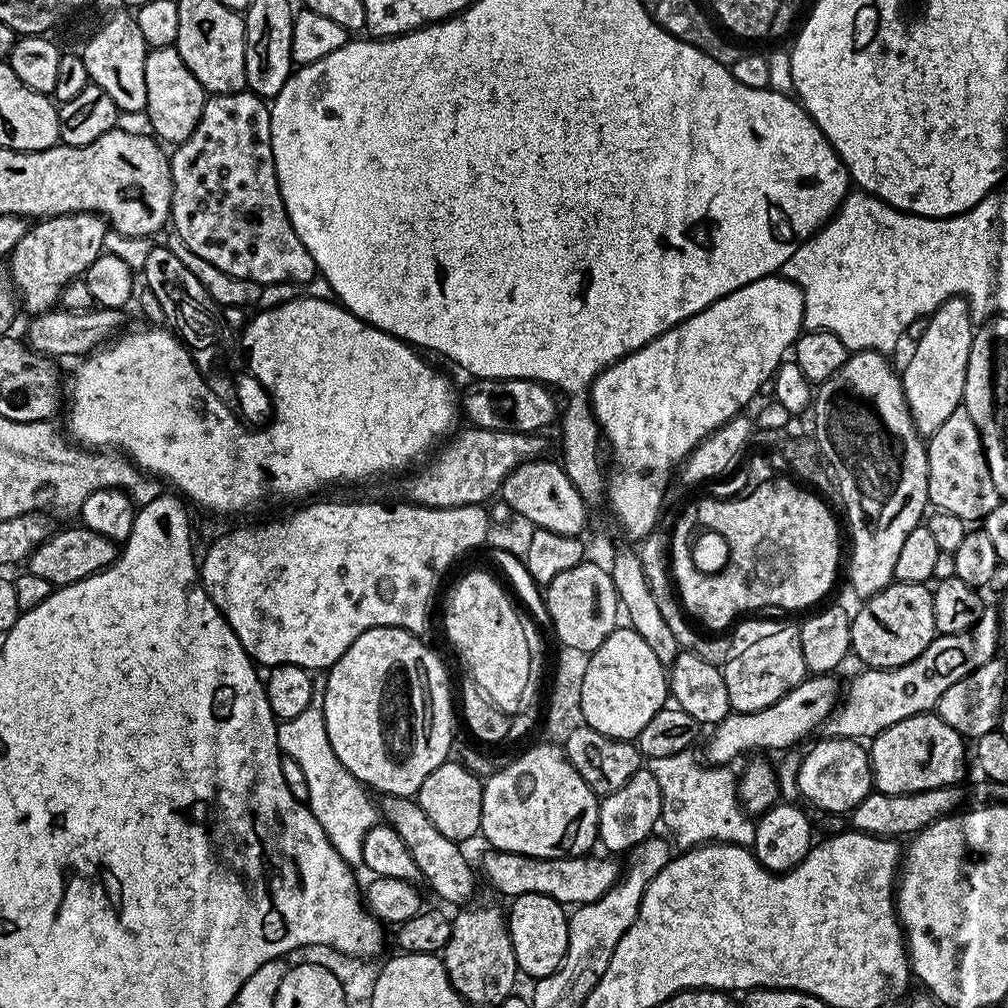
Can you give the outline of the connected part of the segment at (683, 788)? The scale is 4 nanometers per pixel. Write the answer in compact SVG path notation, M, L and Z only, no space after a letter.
M691 749L669 757L648 760L646 770L657 779L659 790L662 792L662 810L660 821L671 834L673 845L679 851L688 851L706 843L723 843L742 845L750 848L756 837L756 823L747 816L740 803L739 777L733 767L723 765L709 765L701 763L693 755Z

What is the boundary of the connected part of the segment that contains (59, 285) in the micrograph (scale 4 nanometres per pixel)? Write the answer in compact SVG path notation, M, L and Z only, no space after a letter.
M95 212L66 213L37 219L28 233L14 246L6 260L6 271L12 287L18 293L18 300L24 303L28 314L49 311L59 301L64 287L71 280L83 277L99 256L105 253L104 243L110 225Z

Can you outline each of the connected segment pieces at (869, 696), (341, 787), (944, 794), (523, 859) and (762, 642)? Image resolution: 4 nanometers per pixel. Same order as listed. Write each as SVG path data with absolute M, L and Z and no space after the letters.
M985 607L984 612L970 626L970 630L962 630L962 634L937 634L930 646L914 662L906 662L906 666L897 668L865 667L853 678L842 692L842 699L829 716L822 728L829 737L842 740L863 741L878 735L882 730L894 726L911 716L922 716L931 713L936 703L954 686L954 682L962 682L966 674L978 670L986 662L997 655L996 647L1000 644L1002 625L997 609Z
M313 675L310 706L306 706L298 718L277 723L276 741L281 753L294 758L302 774L306 774L306 803L314 818L318 818L318 826L326 832L326 838L330 838L330 846L338 850L347 864L360 866L364 862L364 838L378 823L378 804L368 797L370 794L365 785L338 762L338 754L334 754L334 746L330 746L330 734L326 734L326 722L322 718L327 681L327 675Z
M947 784L945 788L934 790L922 790L914 794L886 794L885 792L871 791L858 806L850 813L851 827L858 832L865 832L871 836L881 838L905 838L920 832L926 826L930 826L935 820L943 816L953 816L961 811L969 803L968 792L964 786Z
M488 850L480 860L480 868L488 884L507 898L522 894L546 894L565 906L589 904L606 894L622 875L621 865L612 860L599 860L596 854L567 856L566 858L534 858L526 854Z
M799 627L780 628L777 632L758 637L753 644L745 643L738 658L730 658L722 671L726 694L732 703L731 711L757 712L778 702L778 698L806 679Z

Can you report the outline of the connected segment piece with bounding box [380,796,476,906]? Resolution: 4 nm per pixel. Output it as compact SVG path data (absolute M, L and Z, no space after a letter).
M384 796L380 802L380 812L383 819L406 843L411 857L417 863L421 879L428 882L431 890L442 900L464 906L471 903L476 882L472 868L462 852L463 848L457 841L448 839L444 834L435 830L433 823L426 817L419 803L411 797Z

